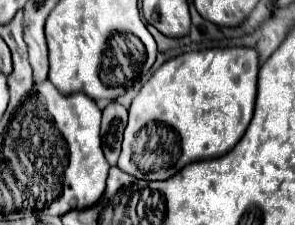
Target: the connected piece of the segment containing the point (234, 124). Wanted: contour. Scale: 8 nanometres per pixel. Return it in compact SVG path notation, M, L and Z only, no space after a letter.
M224 48L208 52L188 52L164 62L132 100L128 126L124 130L118 168L144 180L144 170L132 162L132 142L148 122L164 122L180 134L180 150L188 150L188 164L224 156L246 132L256 98L258 60L248 48Z

